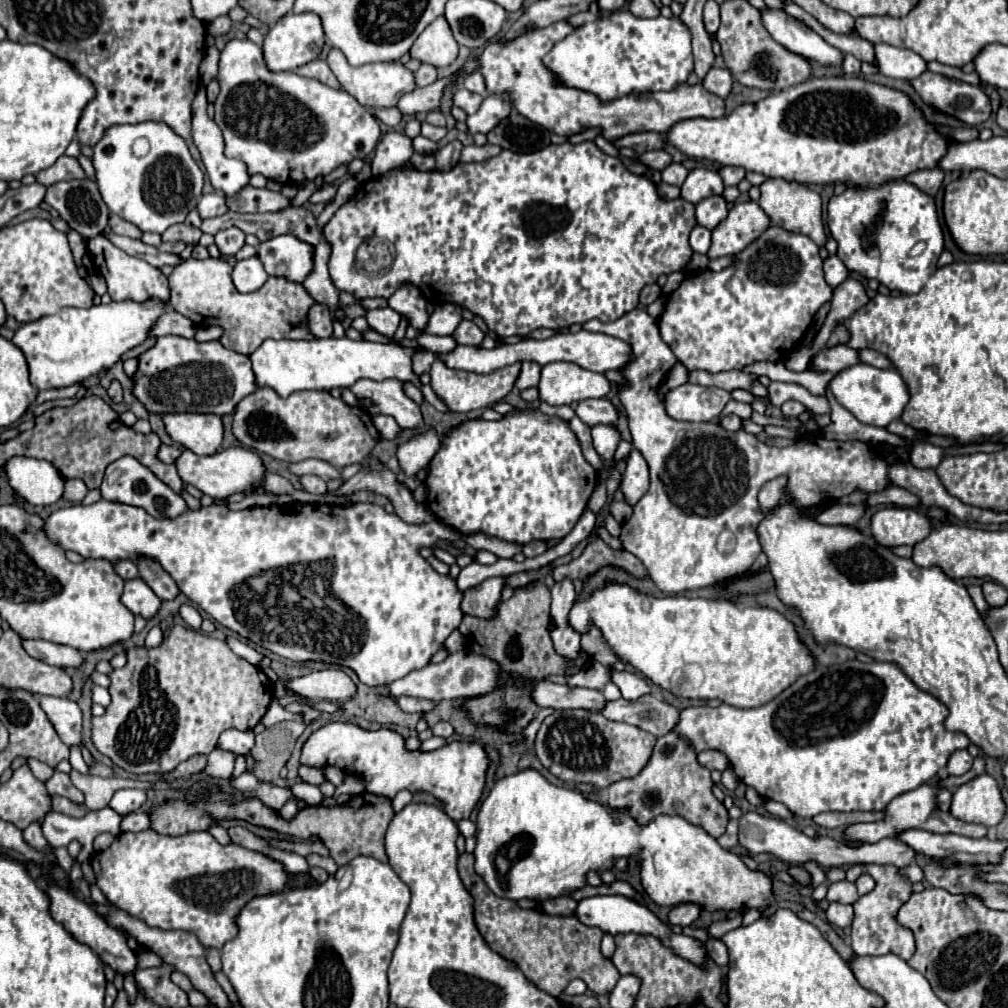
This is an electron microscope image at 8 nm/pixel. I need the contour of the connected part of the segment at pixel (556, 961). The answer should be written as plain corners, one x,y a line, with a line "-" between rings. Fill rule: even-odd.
463,852
459,856
459,876
475,900
475,924
491,950
517,962
523,974
551,996
559,996
573,978
581,978
597,996
609,994
615,988
619,972
599,950
599,928
585,926
577,916
551,916
539,910
523,910
515,900
495,896
473,866
475,856

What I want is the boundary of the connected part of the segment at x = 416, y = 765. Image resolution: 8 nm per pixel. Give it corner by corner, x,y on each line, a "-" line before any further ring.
331,722
309,736
309,740
303,746
301,764
335,766
345,774
363,776
365,788
371,794
385,798
393,798
399,790
429,792
443,804
447,816
457,822
469,818
473,808
479,804
491,760
479,742
453,740
437,750
421,752
407,750
405,738
395,730
363,730
357,724

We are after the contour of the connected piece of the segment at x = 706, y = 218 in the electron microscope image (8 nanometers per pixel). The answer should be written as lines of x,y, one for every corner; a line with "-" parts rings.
709,196
697,204
697,224
713,230
727,216
727,202
723,196

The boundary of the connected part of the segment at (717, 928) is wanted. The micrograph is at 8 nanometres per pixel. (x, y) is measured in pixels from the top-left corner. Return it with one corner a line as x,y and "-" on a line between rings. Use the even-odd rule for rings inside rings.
736,916
729,920
718,921
711,924
708,927
708,932
711,938
720,938
727,932
734,930
741,926
742,924
742,916

